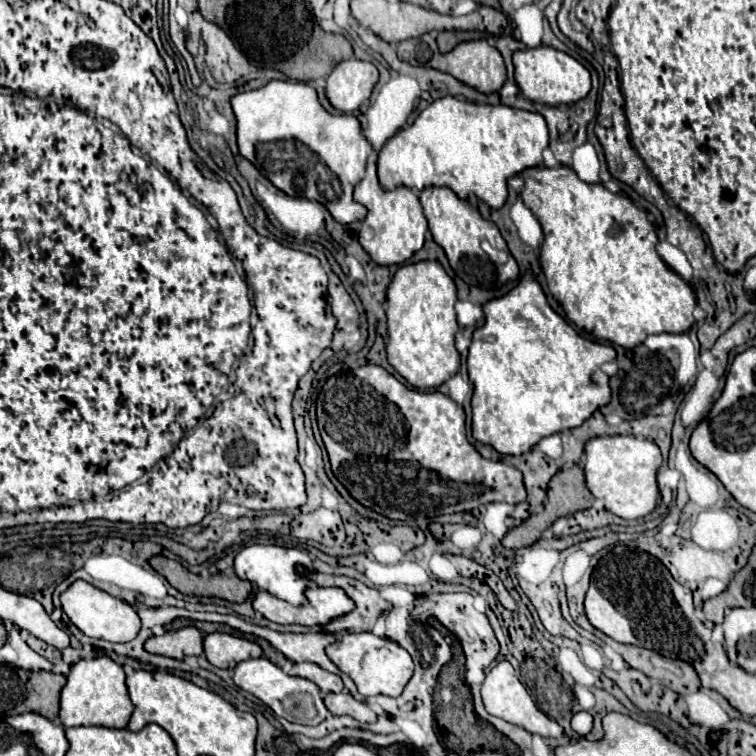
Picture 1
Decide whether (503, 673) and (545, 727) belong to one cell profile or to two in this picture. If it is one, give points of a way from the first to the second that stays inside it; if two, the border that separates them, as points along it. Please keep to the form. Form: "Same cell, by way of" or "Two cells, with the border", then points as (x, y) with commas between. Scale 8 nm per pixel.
Same cell, by way of (520, 701)

